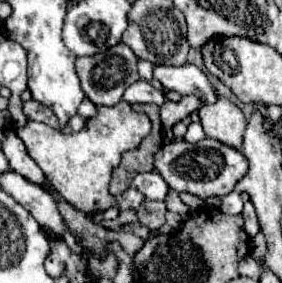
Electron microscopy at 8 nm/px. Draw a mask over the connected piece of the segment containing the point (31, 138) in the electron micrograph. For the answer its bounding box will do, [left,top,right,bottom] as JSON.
[16,102,150,216]

